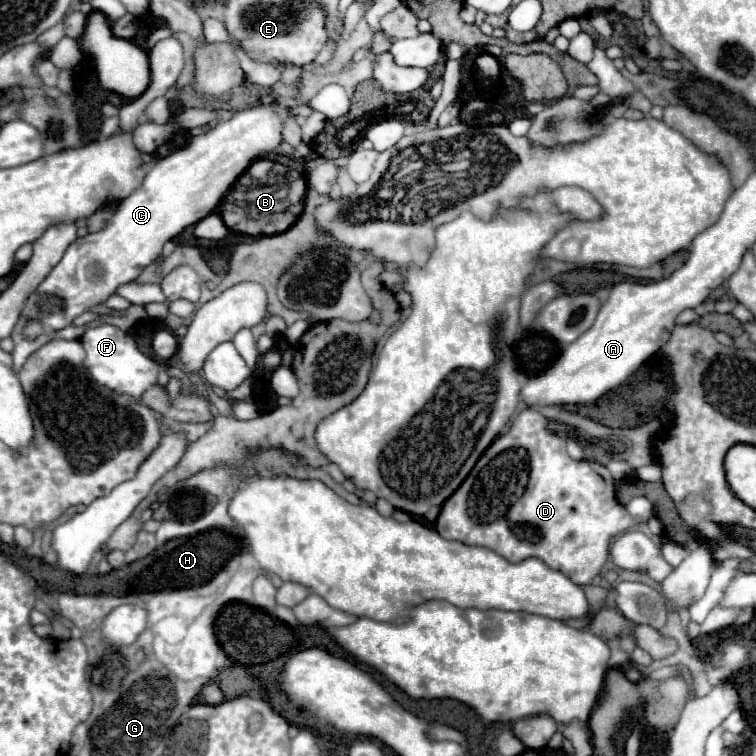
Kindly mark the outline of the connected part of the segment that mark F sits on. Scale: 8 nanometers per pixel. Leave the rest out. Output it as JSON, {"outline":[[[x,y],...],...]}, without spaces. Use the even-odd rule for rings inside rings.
{"outline":[[[114,325],[90,327],[82,335],[80,341],[86,351],[84,367],[92,373],[94,381],[98,381],[100,385],[104,385],[120,395],[128,395],[134,401],[138,401],[144,395],[144,391],[148,391],[152,385],[156,385],[158,369],[160,369],[158,363],[154,359],[150,359],[148,355],[140,353],[136,341],[122,329],[118,329]]]}

